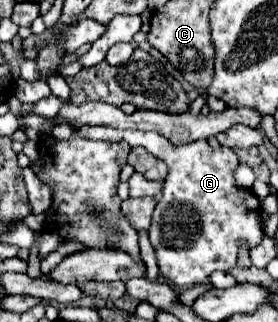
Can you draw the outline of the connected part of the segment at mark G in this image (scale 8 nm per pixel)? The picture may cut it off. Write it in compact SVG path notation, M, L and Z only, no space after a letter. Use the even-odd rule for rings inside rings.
M84 126L78 130L90 140L126 140L132 148L144 146L152 156L162 159L168 168L162 188L162 200L156 204L150 242L156 250L160 274L176 286L204 284L216 270L230 270L236 266L238 250L244 242L246 248L256 248L262 242L262 206L256 194L242 188L234 180L238 156L232 148L212 148L206 140L196 140L184 146L174 146L158 132L118 130ZM171 163L180 163L171 169Z

